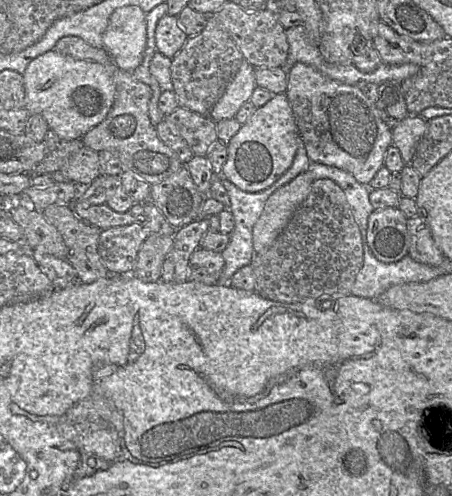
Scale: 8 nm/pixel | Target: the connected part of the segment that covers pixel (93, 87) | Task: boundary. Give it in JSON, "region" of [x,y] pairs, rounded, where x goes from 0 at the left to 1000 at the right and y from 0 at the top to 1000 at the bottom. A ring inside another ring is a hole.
{"region":[[[119,101],[75,117],[51,147],[55,218],[88,230],[111,262],[137,280],[177,278],[228,244],[243,224],[257,175],[246,143],[230,131],[170,121]]]}

